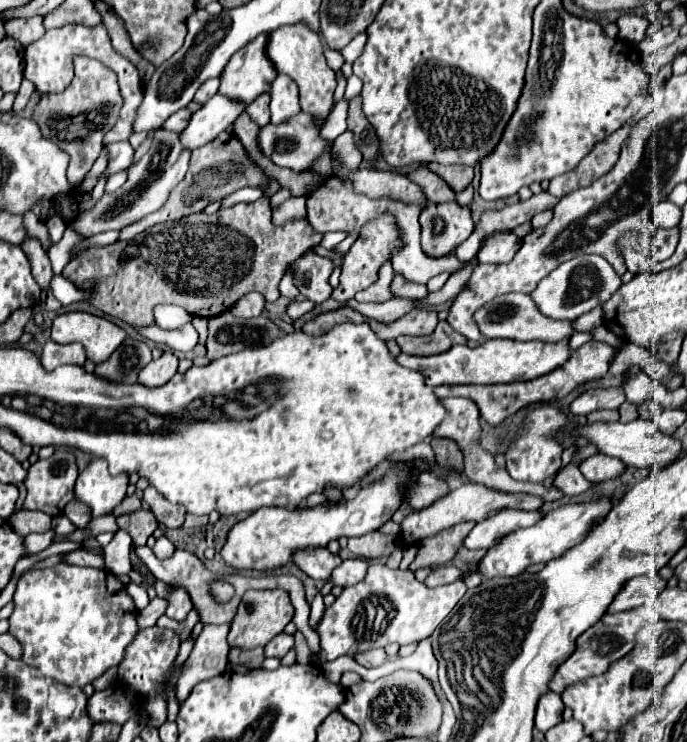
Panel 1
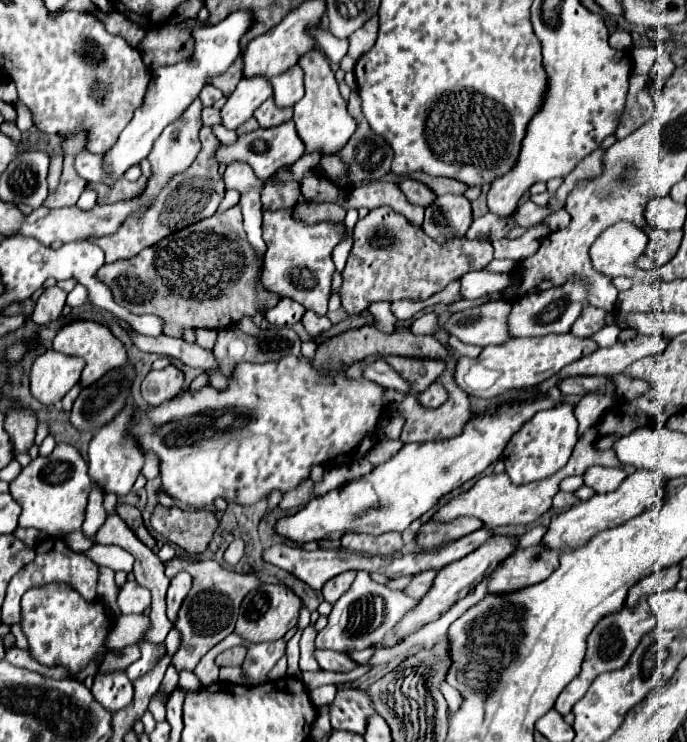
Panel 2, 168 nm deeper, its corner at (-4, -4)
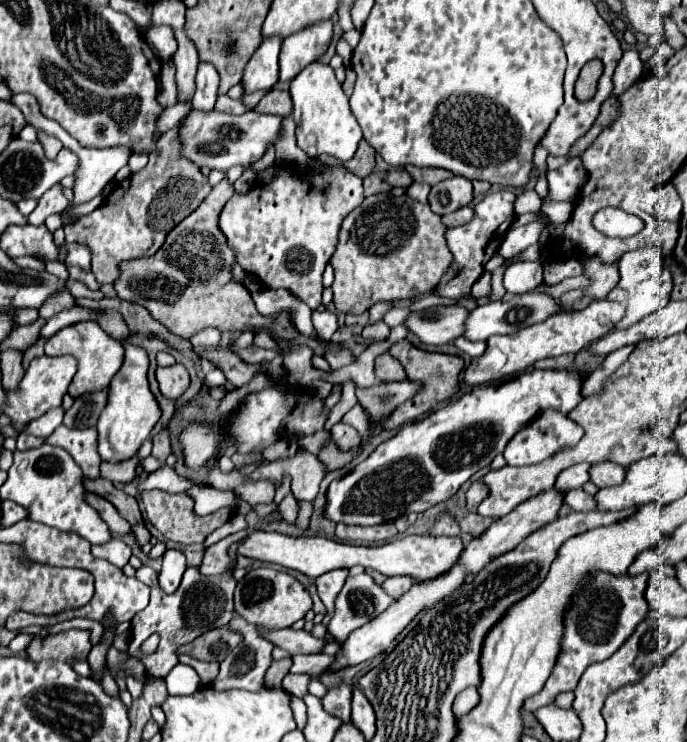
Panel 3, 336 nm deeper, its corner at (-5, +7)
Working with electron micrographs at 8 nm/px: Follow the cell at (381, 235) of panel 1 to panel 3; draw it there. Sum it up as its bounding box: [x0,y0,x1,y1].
[331,194,453,314]

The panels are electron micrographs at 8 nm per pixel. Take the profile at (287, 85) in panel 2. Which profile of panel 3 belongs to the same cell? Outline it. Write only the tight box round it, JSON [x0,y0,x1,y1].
[279,20,333,82]

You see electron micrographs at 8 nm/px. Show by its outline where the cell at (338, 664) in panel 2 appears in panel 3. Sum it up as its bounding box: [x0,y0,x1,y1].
[261,628,327,656]

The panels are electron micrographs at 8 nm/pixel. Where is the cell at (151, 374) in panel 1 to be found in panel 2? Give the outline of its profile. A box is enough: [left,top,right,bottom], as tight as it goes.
[142,365,184,407]

